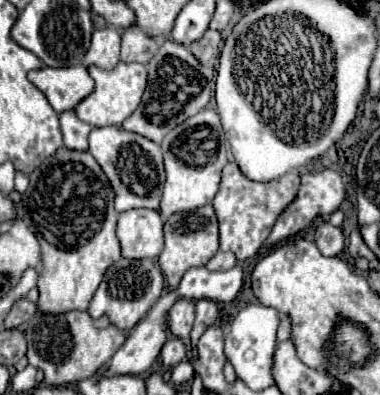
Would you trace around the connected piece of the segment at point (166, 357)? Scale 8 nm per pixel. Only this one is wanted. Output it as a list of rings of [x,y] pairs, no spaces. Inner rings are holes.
[[[169,338],[163,348],[161,348],[161,362],[167,368],[173,368],[175,364],[179,364],[181,360],[185,360],[185,346],[181,344],[181,340],[177,338]]]

